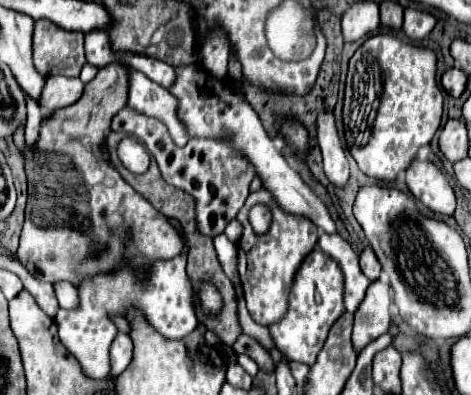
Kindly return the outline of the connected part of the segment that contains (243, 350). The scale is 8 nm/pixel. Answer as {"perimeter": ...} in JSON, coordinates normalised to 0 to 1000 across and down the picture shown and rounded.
{"perimeter":[[[510,846],[510,851],[505,851],[505,861],[497,866],[493,886],[497,886],[501,896],[522,896],[522,901],[531,901],[531,906],[548,922],[548,932],[561,937],[561,942],[582,942],[582,932],[586,932],[577,901],[573,901],[539,856],[531,856],[531,851],[522,851],[522,846]]]}

